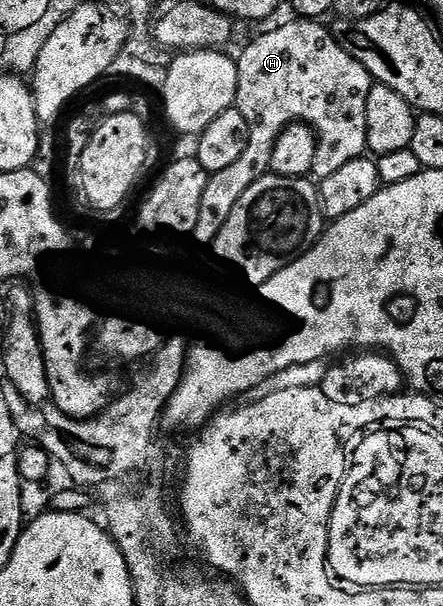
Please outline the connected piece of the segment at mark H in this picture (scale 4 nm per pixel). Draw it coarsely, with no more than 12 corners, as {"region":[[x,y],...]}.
{"region":[[296,18],[236,60],[246,154],[209,175],[211,249],[284,129],[316,133],[317,181],[368,152],[373,78]]}

